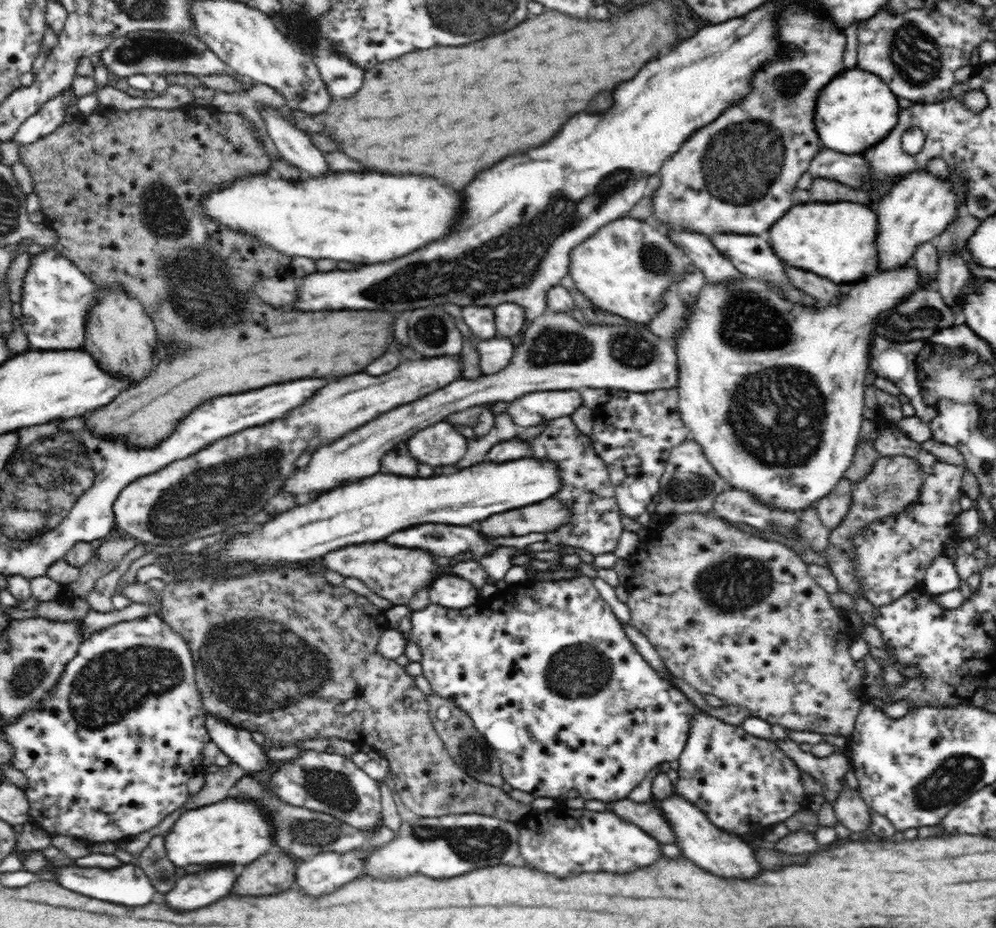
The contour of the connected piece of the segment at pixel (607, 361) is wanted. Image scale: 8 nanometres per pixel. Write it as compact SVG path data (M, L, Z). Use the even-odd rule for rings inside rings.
M546 310L533 324L526 328L523 344L514 350L512 360L500 372L490 375L466 379L460 378L450 381L445 387L439 388L414 402L393 408L380 413L374 420L363 424L360 428L346 433L338 441L328 445L319 446L312 454L308 465L301 469L294 469L284 480L280 490L294 494L297 497L306 497L310 492L321 493L340 486L341 481L354 482L382 472L382 456L395 447L398 442L408 440L416 432L440 422L462 410L476 405L487 404L494 401L512 402L524 393L530 391L545 391L546 389L574 389L606 388L612 390L627 390L628 392L645 393L660 389L676 389L678 384L678 356L675 341L666 341L654 335L648 325L638 326L596 326L581 324L570 313L553 312Z

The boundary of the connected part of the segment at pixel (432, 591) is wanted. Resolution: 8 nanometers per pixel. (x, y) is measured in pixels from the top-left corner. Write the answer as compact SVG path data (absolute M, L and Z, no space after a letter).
M442 572L431 581L428 587L431 603L449 609L465 609L474 604L478 598L478 588L469 580L454 575L454 572Z

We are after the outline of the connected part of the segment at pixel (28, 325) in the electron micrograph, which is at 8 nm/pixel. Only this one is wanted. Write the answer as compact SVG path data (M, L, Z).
M48 248L41 253L32 256L30 272L24 278L22 284L22 328L28 336L30 350L41 351L73 351L85 347L86 318L90 306L100 296L100 288L97 284L88 279L70 259L61 256L54 248Z

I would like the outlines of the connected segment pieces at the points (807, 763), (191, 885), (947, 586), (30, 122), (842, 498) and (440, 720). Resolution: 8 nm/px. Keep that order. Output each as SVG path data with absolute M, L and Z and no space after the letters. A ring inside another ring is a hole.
M777 740L776 744L787 752L790 759L794 759L806 774L814 778L816 782L821 784L823 788L823 796L830 804L834 804L840 790L843 790L842 778L847 769L853 768L851 764L851 752L845 756L845 752L837 750L836 753L826 758L816 758L811 752L803 752L799 748L799 744L792 740Z
M232 868L208 870L200 874L190 874L180 878L180 882L164 896L166 904L174 910L188 912L210 906L218 898L224 898L230 892L230 880L234 880Z
M946 554L937 556L930 563L922 580L923 586L931 595L958 589L963 582L954 566L953 557Z
M67 89L58 96L51 98L42 105L34 116L29 116L12 136L11 141L16 144L32 144L39 138L52 134L56 128L65 122L65 108L76 105L79 98Z
M844 478L828 496L814 504L822 524L832 530L845 517L851 505L852 483Z
M432 693L427 696L428 712L433 720L434 729L440 735L448 753L452 755L453 761L472 778L478 782L501 787L505 780L501 773L501 762L497 753L491 749L483 734L477 731L472 720L452 701Z

